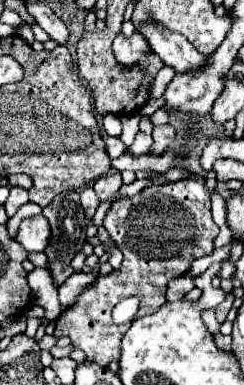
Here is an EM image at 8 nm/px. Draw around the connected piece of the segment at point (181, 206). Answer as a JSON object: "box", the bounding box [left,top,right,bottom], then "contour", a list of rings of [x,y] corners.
{"box":[55,173,219,367],"contour":[[[189,173],[189,177],[175,183],[147,187],[133,197],[115,199],[105,215],[103,227],[123,253],[123,265],[107,277],[95,279],[85,291],[81,291],[77,301],[57,319],[55,337],[69,337],[77,349],[85,351],[89,361],[107,367],[111,361],[119,359],[119,341],[129,329],[129,325],[113,323],[113,307],[121,299],[137,295],[141,299],[137,317],[155,313],[165,303],[169,279],[183,275],[189,271],[193,259],[205,257],[213,251],[213,239],[219,235],[219,227],[211,217],[205,179],[195,173]]]}

